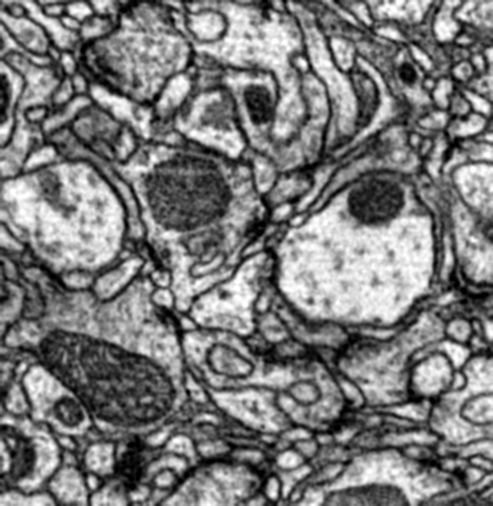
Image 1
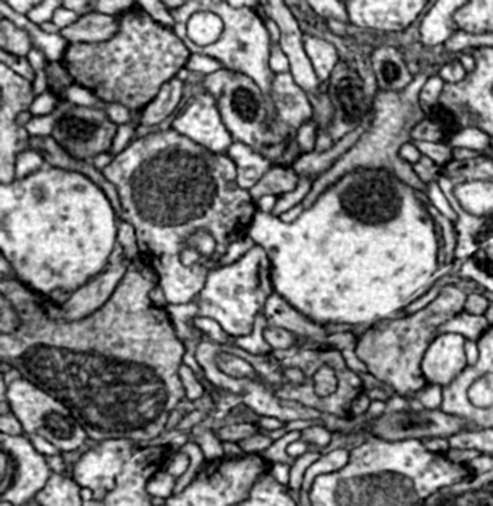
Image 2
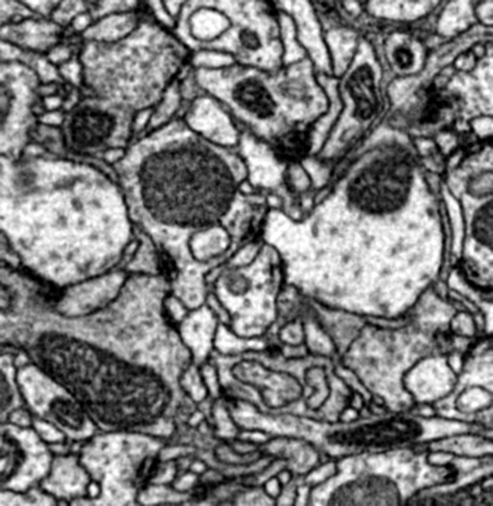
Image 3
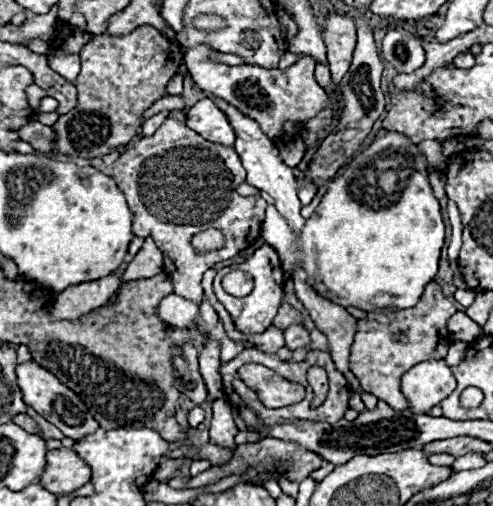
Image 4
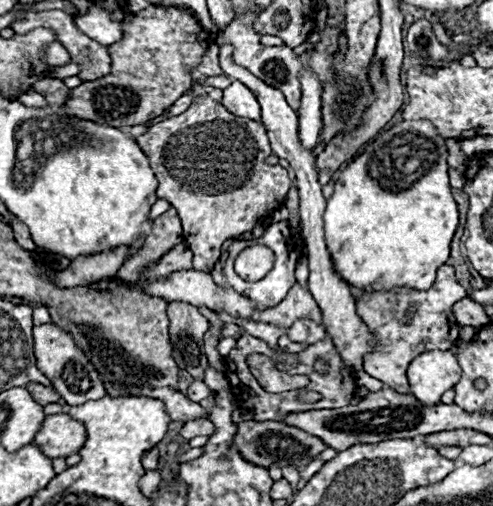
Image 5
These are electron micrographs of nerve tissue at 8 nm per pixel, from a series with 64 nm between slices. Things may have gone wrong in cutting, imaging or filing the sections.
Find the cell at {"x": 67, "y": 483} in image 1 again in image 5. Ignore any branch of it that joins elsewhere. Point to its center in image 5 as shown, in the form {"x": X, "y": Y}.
{"x": 59, "y": 435}

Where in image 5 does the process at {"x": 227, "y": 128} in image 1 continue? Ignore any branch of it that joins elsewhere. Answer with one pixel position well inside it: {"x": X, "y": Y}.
{"x": 238, "y": 100}

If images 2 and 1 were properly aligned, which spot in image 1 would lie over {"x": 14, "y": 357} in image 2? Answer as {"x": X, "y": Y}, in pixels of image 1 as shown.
{"x": 32, "y": 341}

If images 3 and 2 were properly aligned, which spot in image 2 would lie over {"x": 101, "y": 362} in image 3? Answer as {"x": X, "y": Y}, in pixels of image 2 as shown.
{"x": 92, "y": 369}

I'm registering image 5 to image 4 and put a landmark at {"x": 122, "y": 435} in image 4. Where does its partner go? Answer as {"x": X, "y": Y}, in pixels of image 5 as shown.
{"x": 125, "y": 406}

